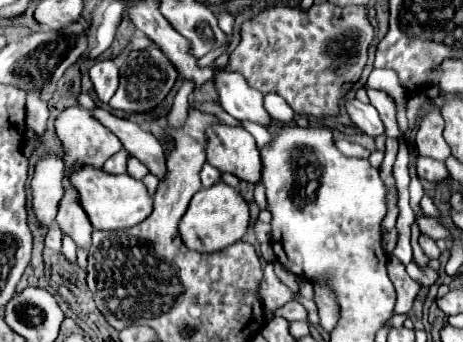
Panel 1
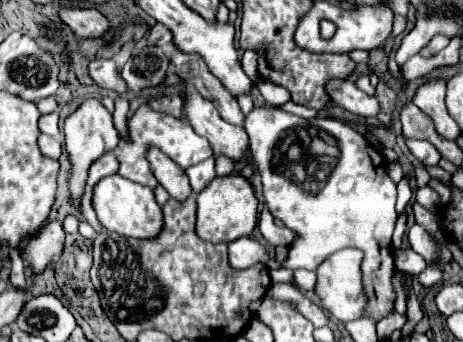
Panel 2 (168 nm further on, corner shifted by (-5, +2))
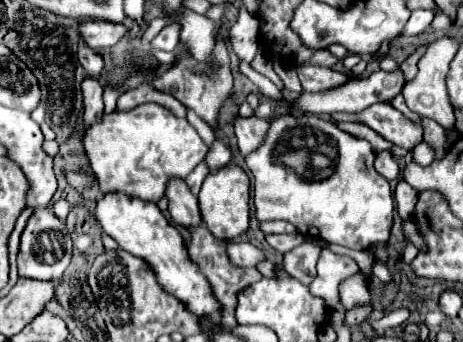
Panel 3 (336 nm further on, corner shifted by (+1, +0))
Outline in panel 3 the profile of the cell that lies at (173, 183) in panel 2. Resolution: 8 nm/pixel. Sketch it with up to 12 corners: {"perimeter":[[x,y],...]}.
{"perimeter":[[172,178],[168,212],[186,228],[202,224],[198,198]]}

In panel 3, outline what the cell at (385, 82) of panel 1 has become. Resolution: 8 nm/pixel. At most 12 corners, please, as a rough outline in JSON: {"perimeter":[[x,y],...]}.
{"perimeter":[[418,9],[402,31],[402,36],[415,36],[427,29],[434,15]]}

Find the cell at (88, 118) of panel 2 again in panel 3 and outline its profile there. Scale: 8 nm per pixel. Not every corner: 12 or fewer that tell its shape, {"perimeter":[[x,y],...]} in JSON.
{"perimeter":[[96,76],[82,80],[84,124],[104,110],[102,84]]}

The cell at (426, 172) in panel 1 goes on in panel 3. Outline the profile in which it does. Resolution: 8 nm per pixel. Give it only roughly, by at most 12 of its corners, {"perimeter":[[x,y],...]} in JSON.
{"perimeter":[[392,104],[334,120],[360,122],[406,150],[422,142],[422,126]]}

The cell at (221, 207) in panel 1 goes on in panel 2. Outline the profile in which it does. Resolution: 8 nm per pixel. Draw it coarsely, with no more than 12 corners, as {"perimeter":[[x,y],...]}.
{"perimeter":[[244,176],[214,178],[198,194],[196,234],[250,236],[258,200]]}

